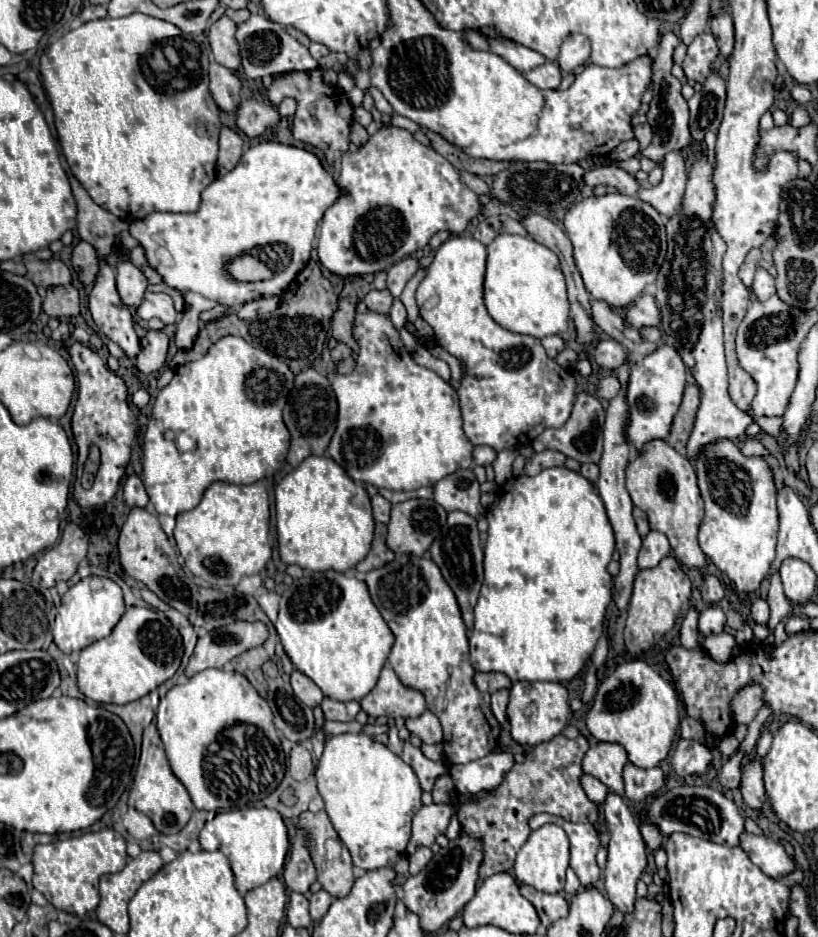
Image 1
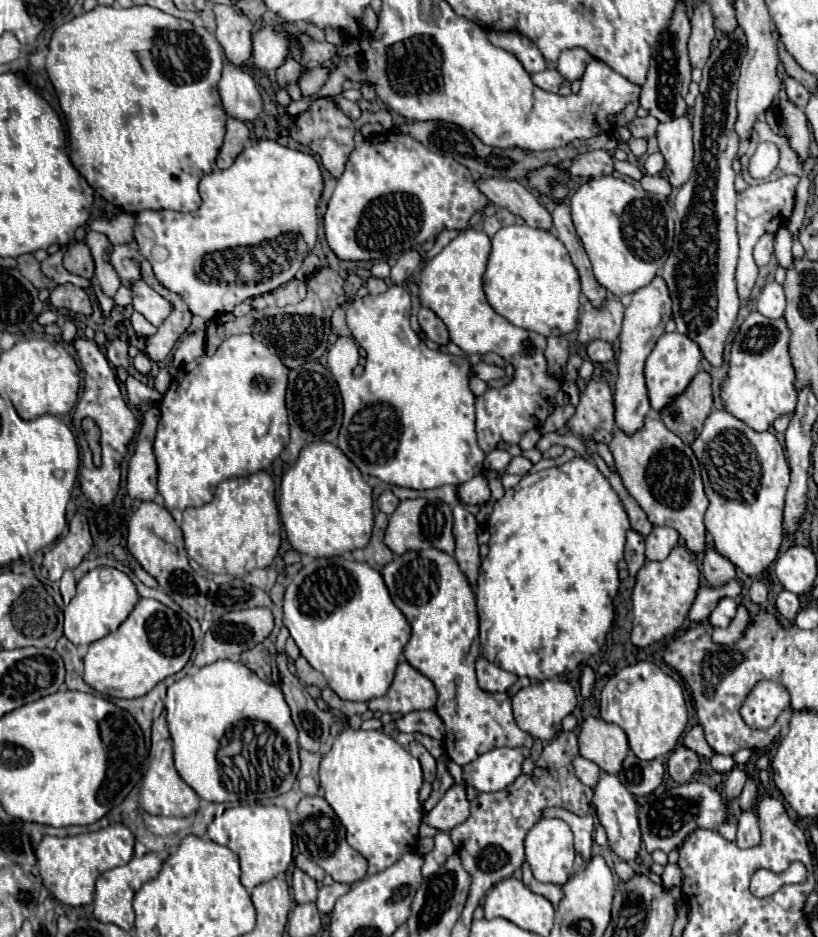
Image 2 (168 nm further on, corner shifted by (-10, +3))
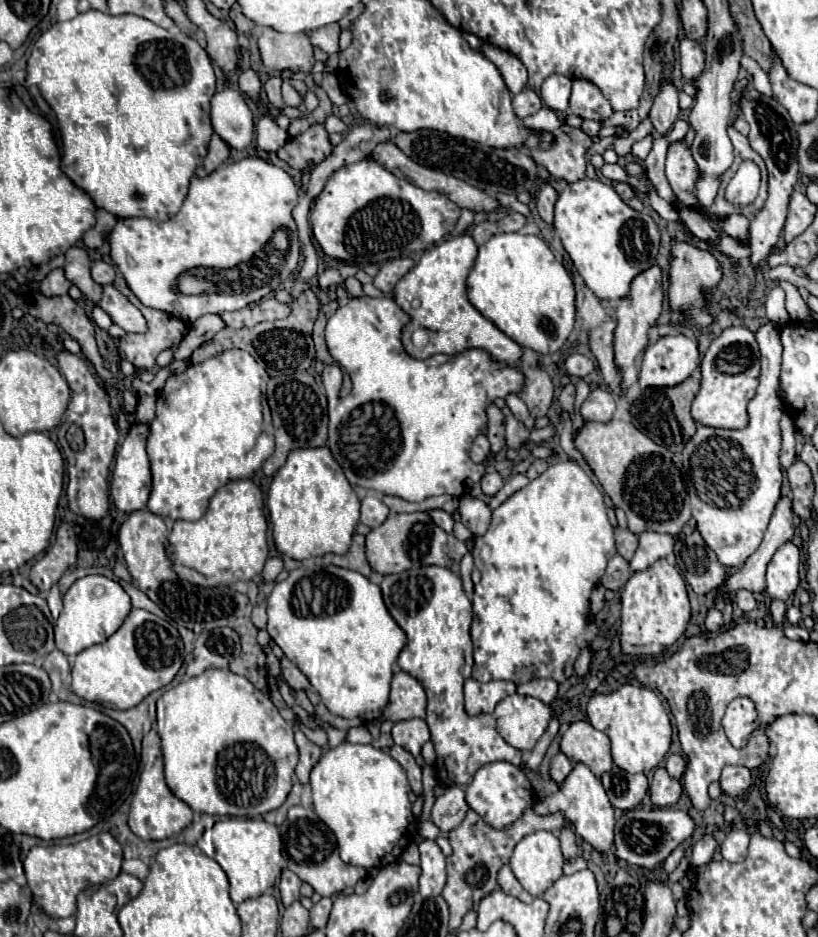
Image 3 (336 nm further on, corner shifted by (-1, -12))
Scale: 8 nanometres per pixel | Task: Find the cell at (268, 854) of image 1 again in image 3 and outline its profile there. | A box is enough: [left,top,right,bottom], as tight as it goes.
[197,815,283,905]

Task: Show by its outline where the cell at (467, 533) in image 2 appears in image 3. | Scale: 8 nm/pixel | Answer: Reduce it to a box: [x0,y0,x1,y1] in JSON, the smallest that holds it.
[429,511,455,533]

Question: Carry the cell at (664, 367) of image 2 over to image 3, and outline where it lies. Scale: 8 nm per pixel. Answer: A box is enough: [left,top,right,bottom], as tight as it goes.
[639,335,699,387]

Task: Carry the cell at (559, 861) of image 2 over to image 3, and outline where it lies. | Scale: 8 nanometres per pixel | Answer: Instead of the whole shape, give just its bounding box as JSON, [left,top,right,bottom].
[509,831,563,897]

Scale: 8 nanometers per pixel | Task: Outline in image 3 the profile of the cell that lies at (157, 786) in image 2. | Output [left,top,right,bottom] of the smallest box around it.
[129,729,193,841]

